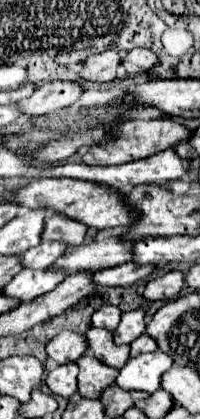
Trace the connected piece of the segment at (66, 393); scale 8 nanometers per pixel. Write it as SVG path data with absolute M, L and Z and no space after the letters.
M73 362L57 366L47 374L47 386L51 388L53 394L69 398L71 394L77 392L77 374L79 374L79 368Z

